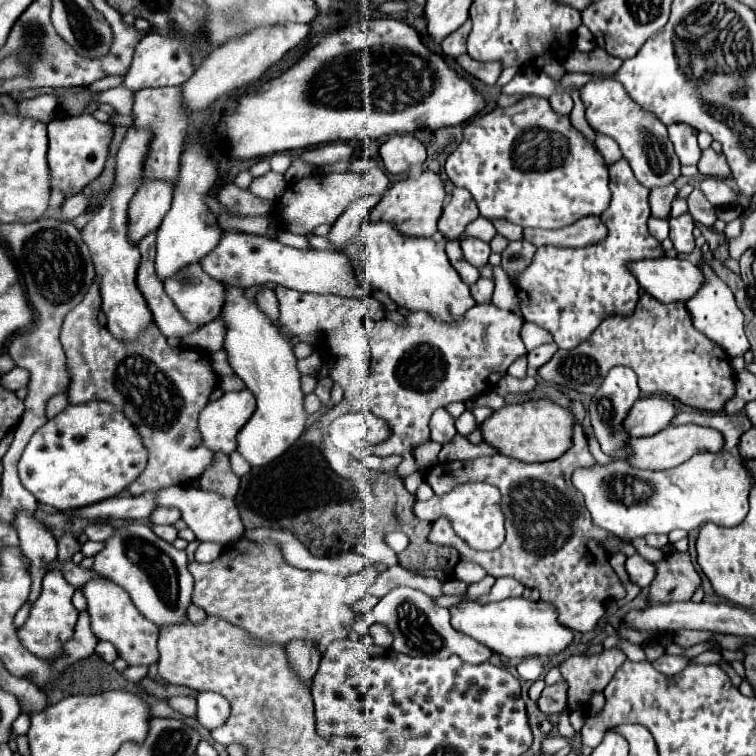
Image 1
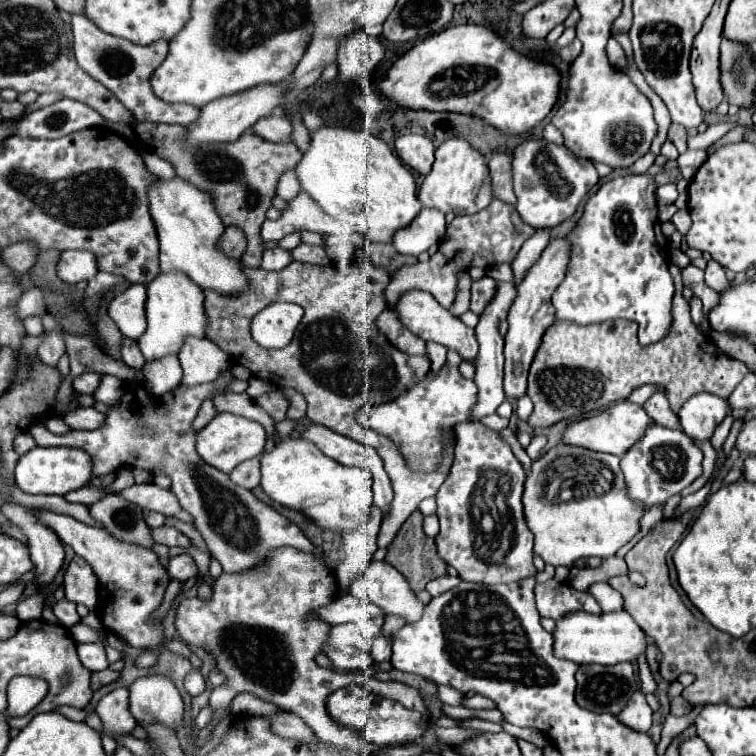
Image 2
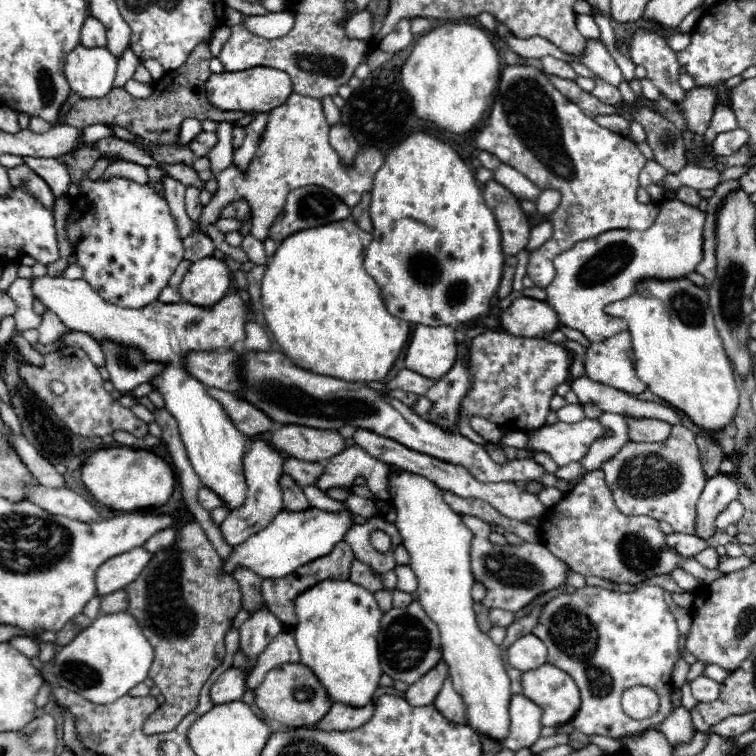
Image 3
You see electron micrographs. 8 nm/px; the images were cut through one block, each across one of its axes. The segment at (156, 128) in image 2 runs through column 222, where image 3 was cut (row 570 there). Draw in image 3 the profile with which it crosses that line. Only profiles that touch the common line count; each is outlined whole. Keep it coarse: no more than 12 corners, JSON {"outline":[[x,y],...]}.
{"outline":[[198,522],[126,586],[170,732],[224,660],[238,582]]}

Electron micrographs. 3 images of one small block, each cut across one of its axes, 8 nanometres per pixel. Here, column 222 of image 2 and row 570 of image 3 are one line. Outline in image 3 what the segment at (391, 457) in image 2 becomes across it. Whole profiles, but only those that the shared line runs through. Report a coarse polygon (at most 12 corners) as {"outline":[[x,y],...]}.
{"outline":[[346,542],[278,580],[262,582],[266,606],[296,626],[296,598],[322,580],[350,580]]}

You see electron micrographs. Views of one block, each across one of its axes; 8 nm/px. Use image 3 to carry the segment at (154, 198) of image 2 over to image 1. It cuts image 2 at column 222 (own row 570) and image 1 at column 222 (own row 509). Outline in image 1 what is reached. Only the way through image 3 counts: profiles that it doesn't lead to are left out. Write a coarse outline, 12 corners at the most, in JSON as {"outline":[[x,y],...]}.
{"outline":[[244,290],[220,314],[232,370],[258,400],[238,434],[266,466],[304,432],[292,344]]}

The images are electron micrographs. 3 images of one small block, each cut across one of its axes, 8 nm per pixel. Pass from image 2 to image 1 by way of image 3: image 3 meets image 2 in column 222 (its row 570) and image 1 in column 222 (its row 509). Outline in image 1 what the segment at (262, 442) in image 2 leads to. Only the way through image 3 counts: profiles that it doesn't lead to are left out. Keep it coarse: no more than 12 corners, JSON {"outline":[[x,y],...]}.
{"outline":[[226,392],[200,412],[210,450],[232,454],[256,410],[254,394]]}

